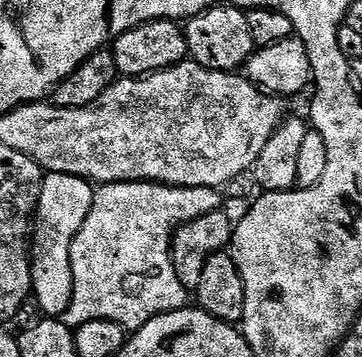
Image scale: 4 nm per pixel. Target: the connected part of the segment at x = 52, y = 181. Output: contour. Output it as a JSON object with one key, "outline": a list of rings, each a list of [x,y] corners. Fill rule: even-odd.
{"outline":[[[61,172],[47,173],[42,182],[38,206],[34,217],[34,227],[30,237],[32,257],[32,296],[34,304],[41,308],[48,318],[63,317],[70,306],[74,294],[74,274],[70,262],[70,250],[78,230],[90,214],[94,202],[94,188],[89,181],[74,174]]]}

